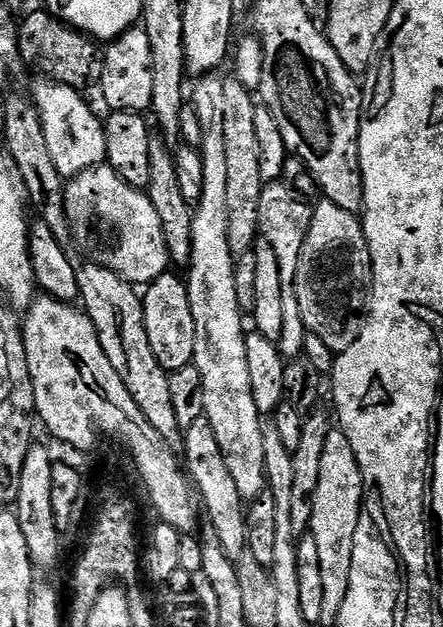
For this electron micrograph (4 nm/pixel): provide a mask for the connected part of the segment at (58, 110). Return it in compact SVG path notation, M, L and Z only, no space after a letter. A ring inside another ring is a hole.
M34 79L31 99L37 108L47 140L47 154L55 162L55 170L63 178L70 178L89 167L106 163L107 140L104 138L102 117L93 113L93 108L84 100L82 93L71 86L63 86L54 80Z

